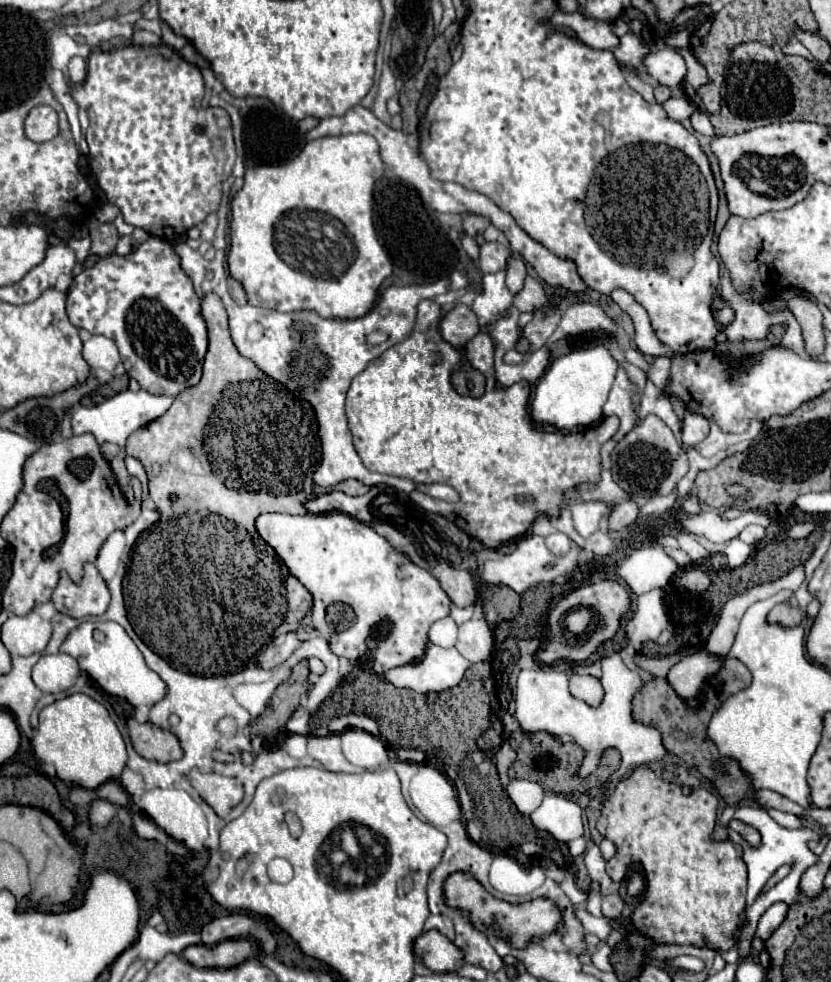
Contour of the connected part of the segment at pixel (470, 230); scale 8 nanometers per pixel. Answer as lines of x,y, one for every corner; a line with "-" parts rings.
469,214
463,218
463,230
465,234
469,236
477,236
477,234
483,234
483,230
489,226
489,218
481,216
481,214

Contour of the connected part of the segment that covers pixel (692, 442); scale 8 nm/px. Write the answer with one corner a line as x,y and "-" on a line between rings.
685,410
683,436
681,436
683,444
687,448
695,448
709,434
709,426
711,426
711,422
707,418
701,418
701,414
693,414
691,410

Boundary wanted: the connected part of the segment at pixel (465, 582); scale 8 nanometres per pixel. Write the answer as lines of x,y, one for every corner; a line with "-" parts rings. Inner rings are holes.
447,564
447,570
443,570
443,576
439,576
439,580
441,580
441,588
449,594
455,606
469,606
475,602
477,594
473,588
473,576
469,572
451,568

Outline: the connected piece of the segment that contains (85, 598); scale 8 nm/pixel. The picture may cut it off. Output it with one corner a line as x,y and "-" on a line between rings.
87,562
83,568
85,574
81,582
73,582
65,572
61,572
57,588
51,596
57,612
69,614
73,618
85,618
99,616
107,610
111,594
103,576
91,562

